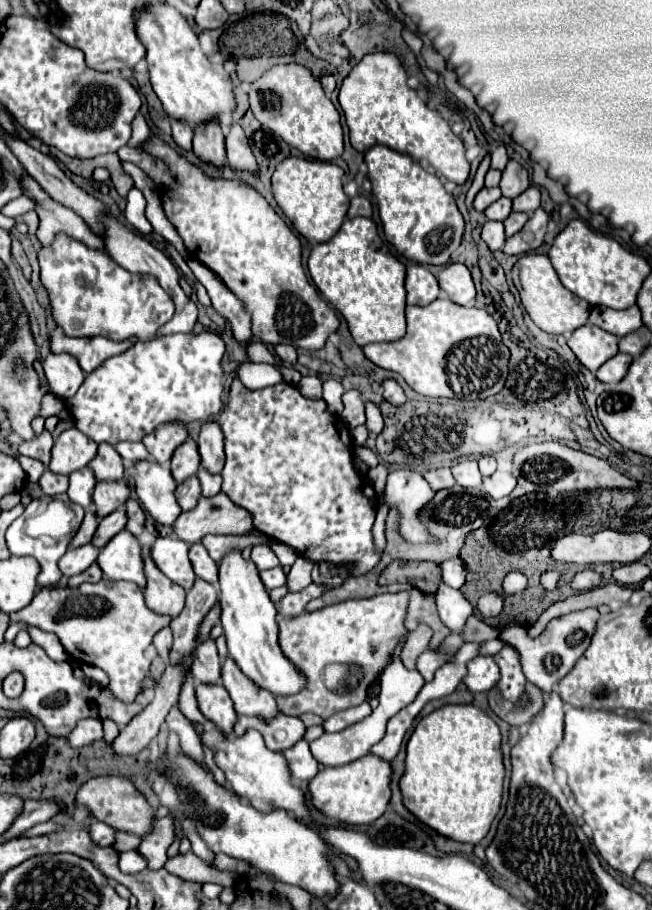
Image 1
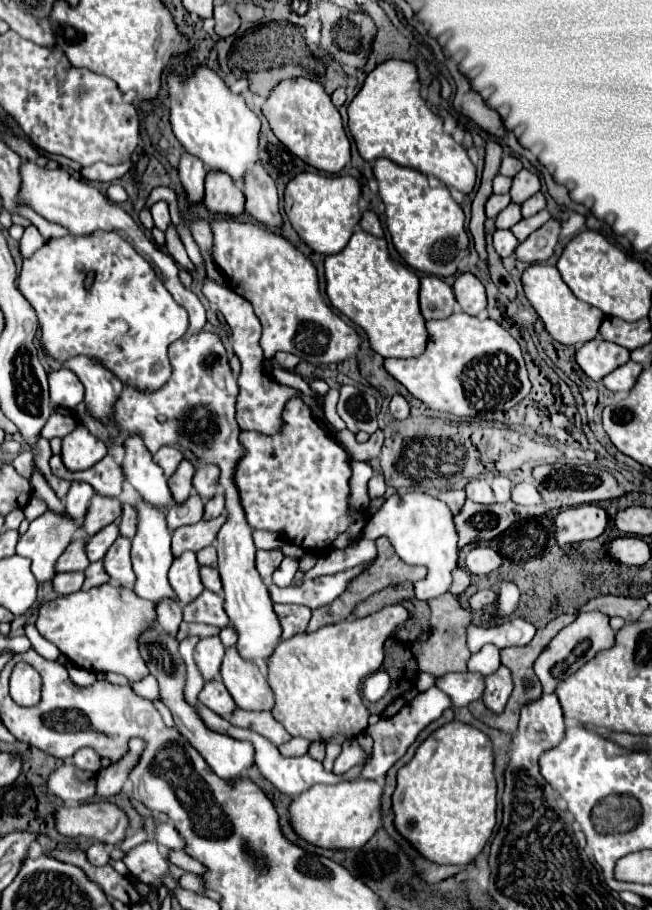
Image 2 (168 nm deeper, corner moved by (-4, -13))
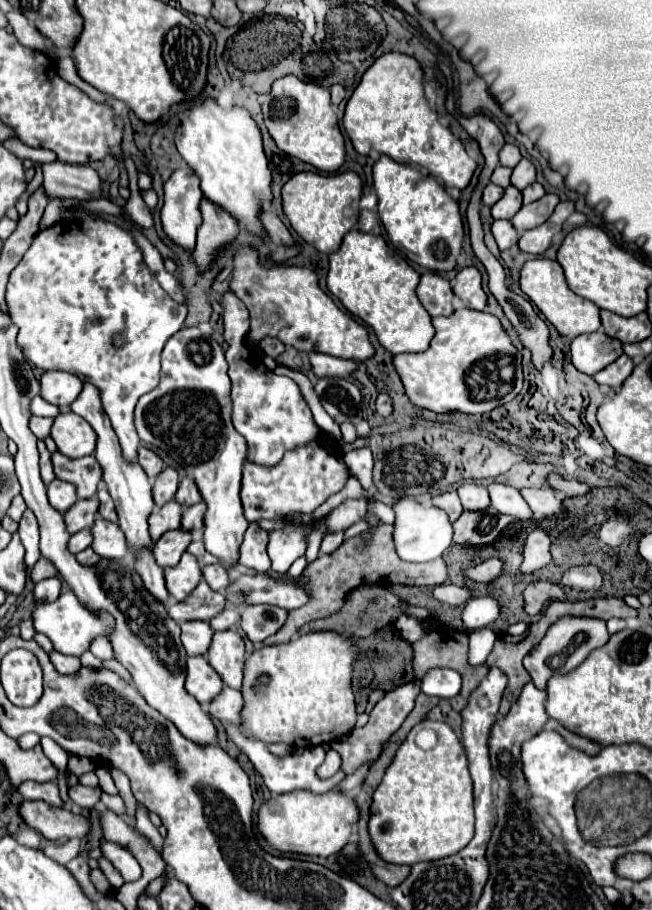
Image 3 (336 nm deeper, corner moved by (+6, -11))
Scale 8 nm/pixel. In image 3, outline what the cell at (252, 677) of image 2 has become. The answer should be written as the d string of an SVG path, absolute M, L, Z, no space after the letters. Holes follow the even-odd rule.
M234 630L214 632L210 650L206 652L208 664L222 676L224 684L240 690L244 666L244 640Z

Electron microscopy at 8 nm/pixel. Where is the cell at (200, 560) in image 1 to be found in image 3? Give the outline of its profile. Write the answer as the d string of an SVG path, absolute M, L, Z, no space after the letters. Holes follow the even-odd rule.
M222 564L206 566L206 568L202 568L202 574L204 574L204 580L210 584L212 590L222 592L230 584L230 574L226 568L222 568Z

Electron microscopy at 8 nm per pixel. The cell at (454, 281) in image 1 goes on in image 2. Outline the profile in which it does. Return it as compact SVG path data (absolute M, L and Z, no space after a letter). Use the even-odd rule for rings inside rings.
M460 274L454 282L454 296L462 312L478 316L486 308L486 292L474 274Z

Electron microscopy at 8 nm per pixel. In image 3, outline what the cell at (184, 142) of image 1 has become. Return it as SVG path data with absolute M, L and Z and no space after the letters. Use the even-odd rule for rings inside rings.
M188 166L178 168L168 182L164 182L164 206L162 206L162 226L168 238L182 246L186 252L194 252L196 248L196 232L198 226L202 224L200 216L200 202L202 202L202 190L200 190L200 180L194 176L194 172Z

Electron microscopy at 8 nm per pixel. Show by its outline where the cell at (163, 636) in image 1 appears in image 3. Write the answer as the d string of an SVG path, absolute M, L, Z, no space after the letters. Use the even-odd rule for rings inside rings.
M144 552L142 556L138 556L138 560L134 560L134 568L142 576L146 590L154 594L160 602L166 602L168 590L164 584L164 574L162 574L162 568L156 564L152 552Z

